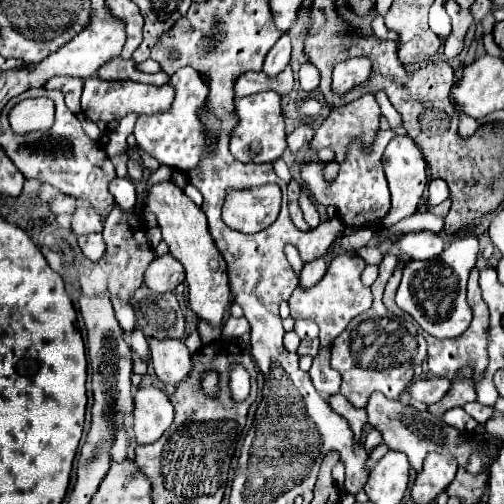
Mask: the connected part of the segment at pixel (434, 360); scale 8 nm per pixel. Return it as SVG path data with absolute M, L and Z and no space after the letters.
M474 269L470 273L470 281L468 281L468 299L470 299L470 307L474 311L474 319L468 327L466 333L462 333L458 339L434 339L432 335L428 335L426 331L422 333L422 337L428 341L428 367L432 373L436 373L438 377L448 377L454 379L458 375L458 371L462 369L462 365L470 365L474 375L472 375L472 383L478 383L482 379L482 375L486 373L488 367L488 305L484 303L482 295L480 295L480 287L478 287L478 269Z

